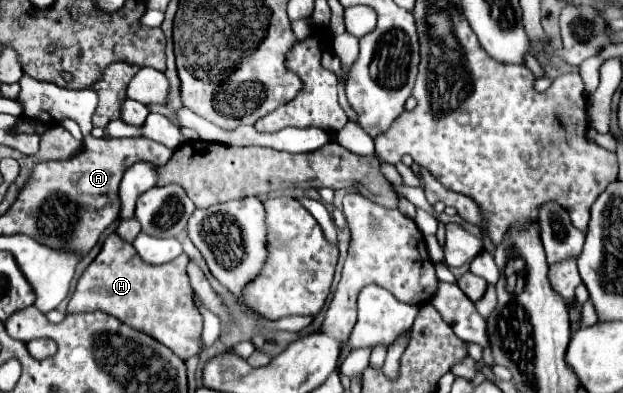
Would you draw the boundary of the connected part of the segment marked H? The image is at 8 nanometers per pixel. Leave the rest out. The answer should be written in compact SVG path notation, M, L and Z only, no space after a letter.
M111 233L103 243L101 253L79 277L79 285L69 301L67 313L103 311L107 315L115 315L121 323L127 323L169 347L177 357L189 359L203 349L203 317L193 303L193 291L185 271L187 263L189 257L183 253L169 263L149 265L137 255L129 241Z

